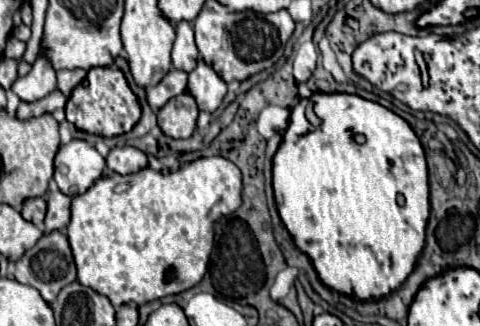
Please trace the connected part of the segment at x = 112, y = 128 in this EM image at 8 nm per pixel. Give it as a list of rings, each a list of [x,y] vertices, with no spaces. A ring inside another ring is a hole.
[[[91,68],[85,76],[85,80],[71,92],[67,100],[67,120],[89,134],[99,134],[99,136],[119,136],[129,132],[141,118],[141,106],[131,90],[125,74],[115,68]]]

